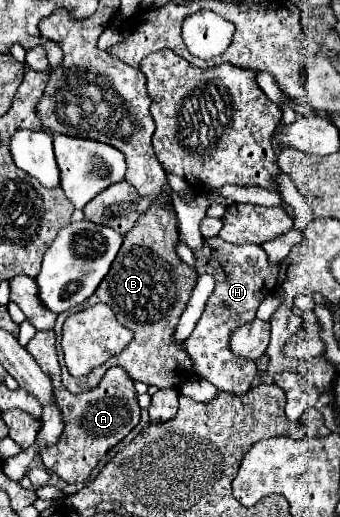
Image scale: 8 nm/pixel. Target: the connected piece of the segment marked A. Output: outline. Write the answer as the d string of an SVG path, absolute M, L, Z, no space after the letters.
M53 330L37 332L27 344L27 352L35 358L41 370L45 370L49 378L53 378L53 398L57 406L61 406L61 412L65 414L65 438L41 450L39 456L43 460L43 466L49 472L61 476L65 482L85 482L91 476L91 470L97 466L97 462L139 424L141 408L137 404L133 380L123 368L109 368L99 386L95 386L89 392L71 394L61 384L61 368L57 360Z

